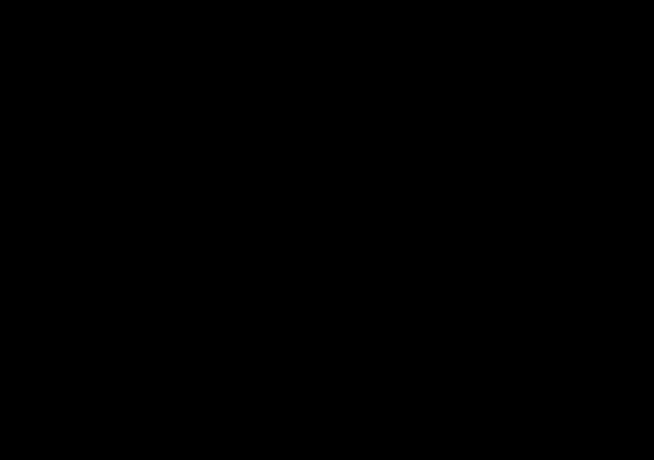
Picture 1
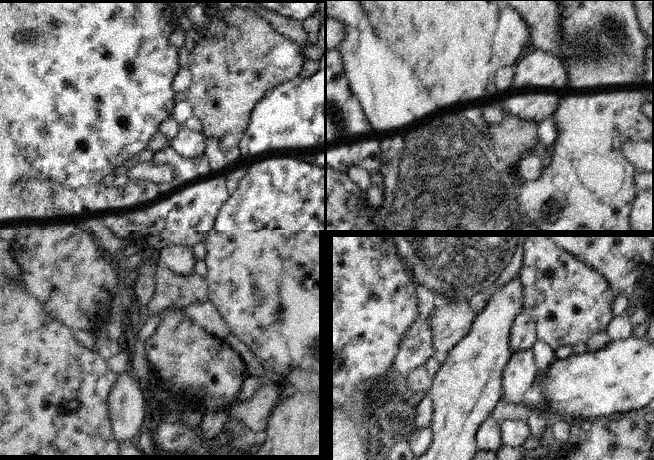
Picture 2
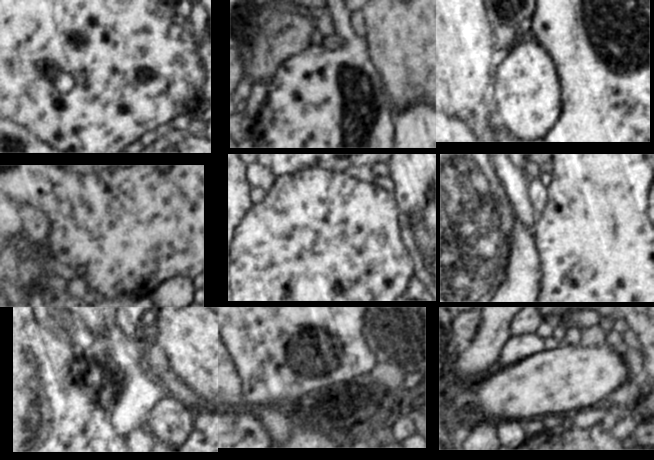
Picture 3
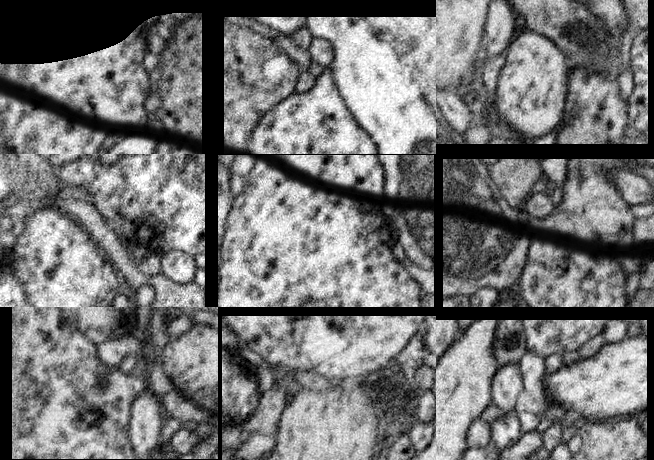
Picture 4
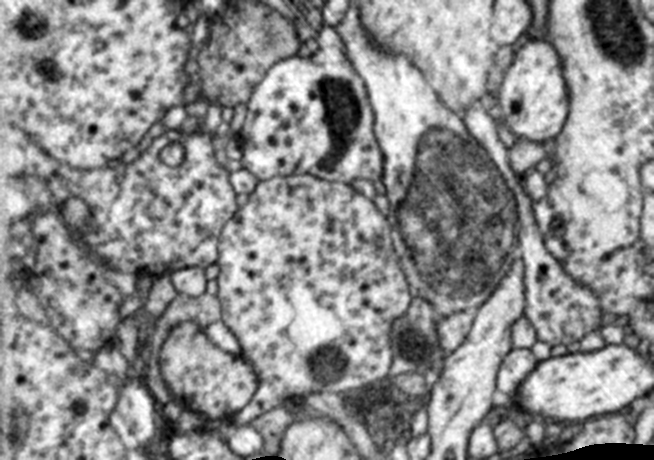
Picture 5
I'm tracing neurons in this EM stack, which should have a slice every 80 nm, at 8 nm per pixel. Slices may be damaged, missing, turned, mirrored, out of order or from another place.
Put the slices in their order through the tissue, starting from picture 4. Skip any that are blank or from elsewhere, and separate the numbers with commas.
4, 2, 5, 3

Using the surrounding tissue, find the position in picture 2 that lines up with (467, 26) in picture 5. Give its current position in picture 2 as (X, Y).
(468, 42)

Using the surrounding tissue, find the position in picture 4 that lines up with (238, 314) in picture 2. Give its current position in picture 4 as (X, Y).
(254, 328)

